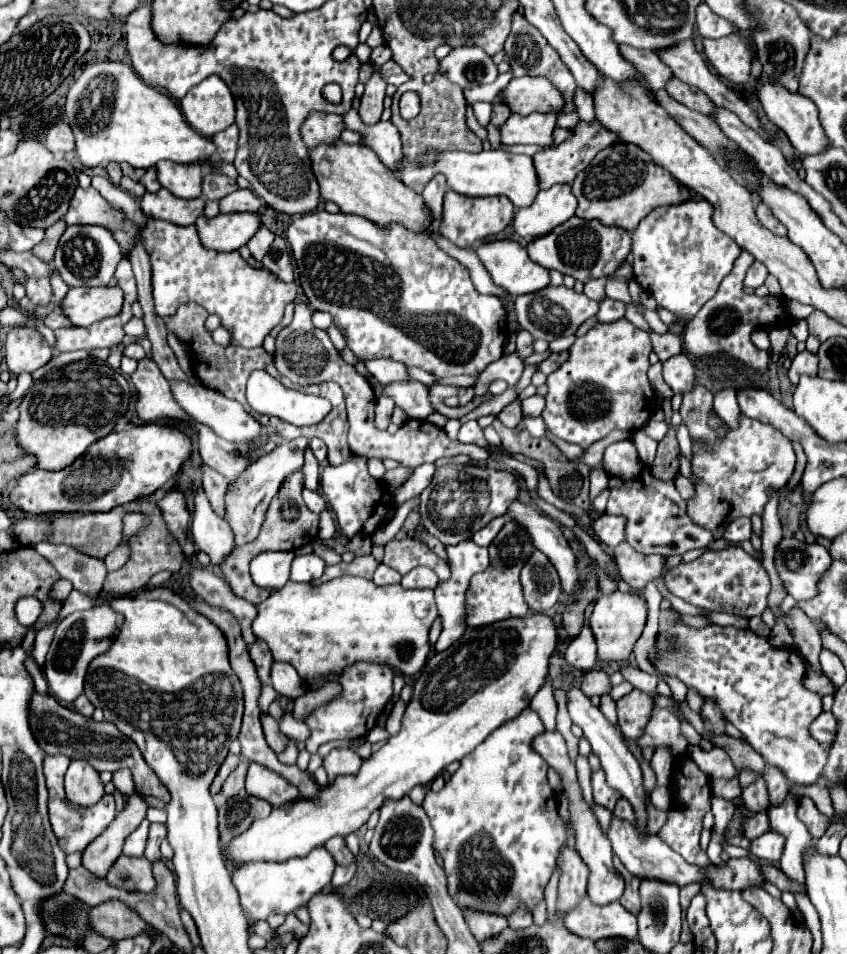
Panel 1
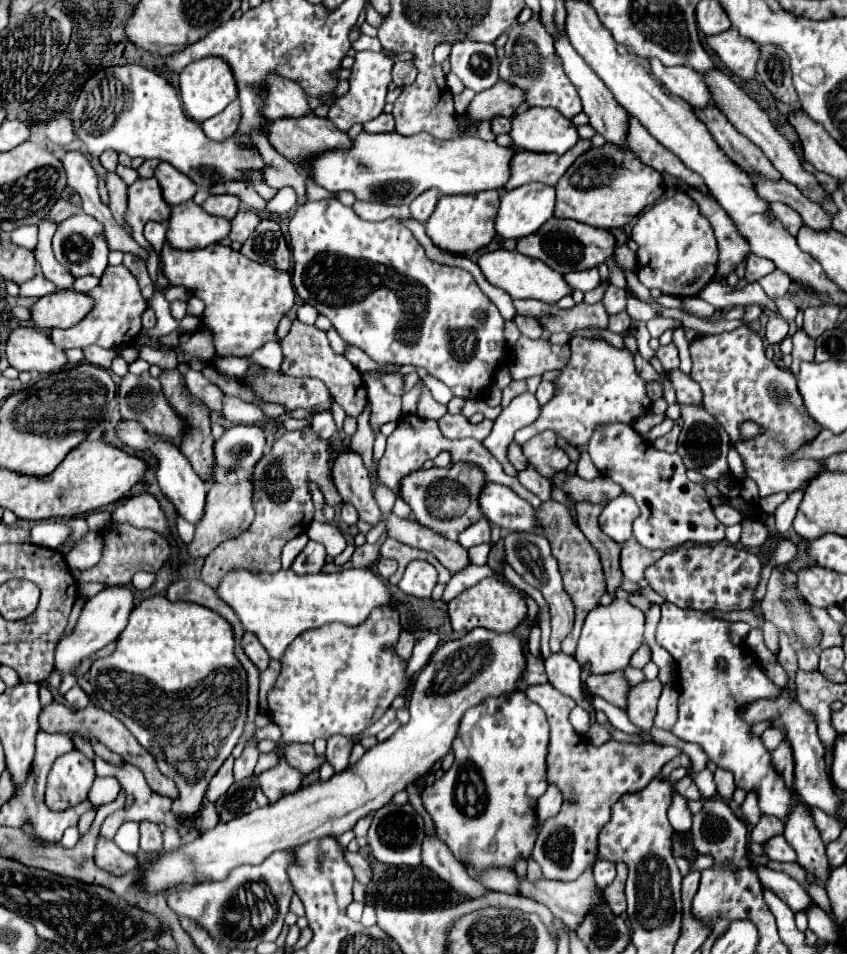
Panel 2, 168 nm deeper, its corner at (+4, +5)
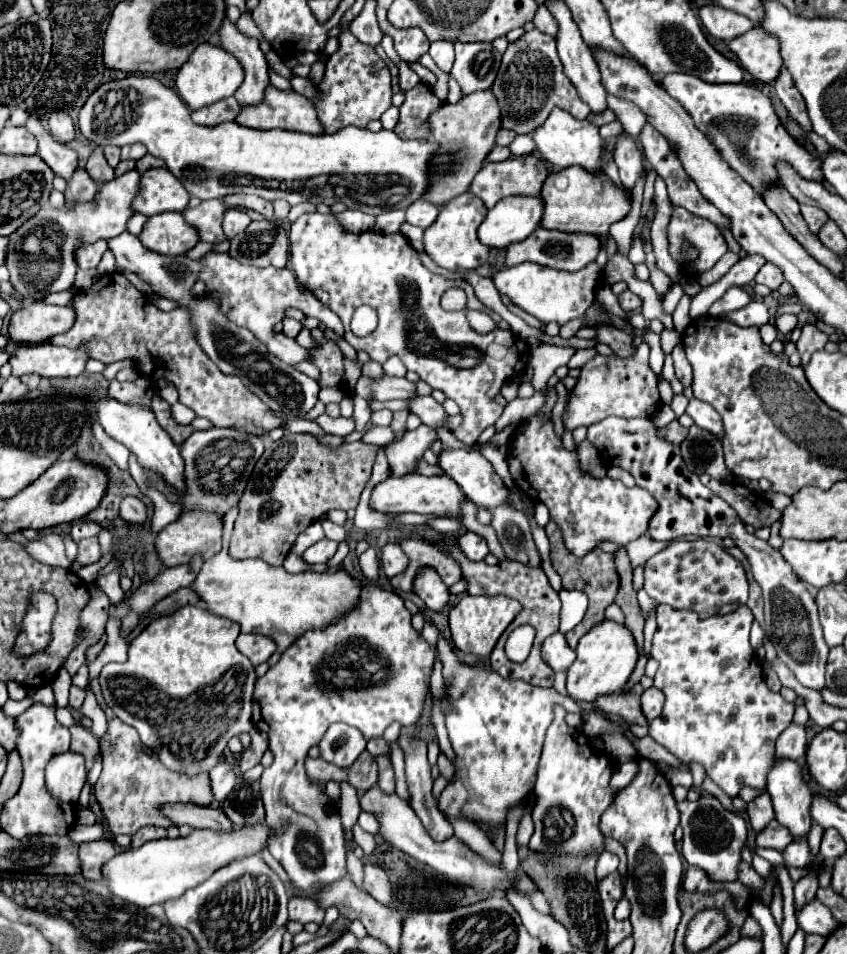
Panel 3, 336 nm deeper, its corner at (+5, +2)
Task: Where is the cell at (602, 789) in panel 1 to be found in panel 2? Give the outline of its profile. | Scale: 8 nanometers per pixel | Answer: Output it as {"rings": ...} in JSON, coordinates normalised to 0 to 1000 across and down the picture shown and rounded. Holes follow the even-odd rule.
{"rings":[[[651,716],[622,720],[622,731],[646,747],[651,760],[646,821],[658,823],[665,831],[662,850],[641,861],[627,898],[639,907],[643,921],[675,923],[705,900],[705,875],[721,858],[721,844],[738,831],[757,829],[762,821],[776,814],[780,804],[804,787],[799,783],[773,783],[766,779],[740,781],[728,777],[717,777],[710,783],[702,783],[688,770],[679,768],[672,758],[672,747],[681,739],[677,733],[662,729]]]}

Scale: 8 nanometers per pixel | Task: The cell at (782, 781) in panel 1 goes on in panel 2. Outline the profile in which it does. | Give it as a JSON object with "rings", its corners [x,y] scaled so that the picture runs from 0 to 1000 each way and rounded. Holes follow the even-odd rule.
{"rings":[[[924,777],[913,787],[913,800],[915,800],[920,812],[927,817],[927,823],[934,825],[936,823],[936,787],[932,787],[932,779]]]}

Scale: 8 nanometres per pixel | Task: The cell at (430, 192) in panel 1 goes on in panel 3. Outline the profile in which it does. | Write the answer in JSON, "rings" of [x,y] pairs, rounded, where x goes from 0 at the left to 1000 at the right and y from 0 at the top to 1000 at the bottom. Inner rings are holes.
{"rings":[[[496,210],[496,212],[489,212],[486,216],[482,216],[479,220],[479,231],[486,235],[486,237],[494,237],[494,239],[503,239],[508,237],[515,226],[517,226],[517,216],[505,212],[505,210]]]}

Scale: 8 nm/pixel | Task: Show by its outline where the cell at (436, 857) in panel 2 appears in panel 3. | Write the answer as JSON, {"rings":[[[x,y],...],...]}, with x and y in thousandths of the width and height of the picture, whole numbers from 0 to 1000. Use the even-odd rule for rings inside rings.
{"rings":[[[472,769],[472,782],[479,792],[479,822],[484,830],[484,845],[496,857],[503,872],[515,881],[524,883],[536,876],[534,864],[519,853],[517,839],[510,832],[508,801],[503,795],[503,778]]]}

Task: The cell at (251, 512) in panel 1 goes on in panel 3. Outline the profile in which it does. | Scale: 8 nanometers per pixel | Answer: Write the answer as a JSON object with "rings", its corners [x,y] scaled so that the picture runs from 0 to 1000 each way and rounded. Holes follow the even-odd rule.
{"rings":[[[220,535],[210,547],[198,549],[191,560],[184,564],[184,574],[196,593],[213,593],[222,591],[229,583],[238,587],[250,585],[250,581],[260,579],[262,574],[262,556],[264,556],[264,541],[257,537],[238,537],[238,535]]]}

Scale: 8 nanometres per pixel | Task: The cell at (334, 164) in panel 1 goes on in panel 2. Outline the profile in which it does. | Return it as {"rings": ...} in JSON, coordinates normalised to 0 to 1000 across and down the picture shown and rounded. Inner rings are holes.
{"rings":[[[372,118],[370,121],[360,121],[360,125],[327,125],[315,133],[315,146],[322,152],[322,156],[327,160],[332,160],[334,165],[339,165],[355,183],[365,183],[362,171],[365,162],[372,162],[377,158],[386,158],[386,156],[403,156],[403,154],[412,154],[414,146],[410,139],[400,137],[398,133],[393,133],[393,129],[388,129],[388,125],[379,125]]]}

